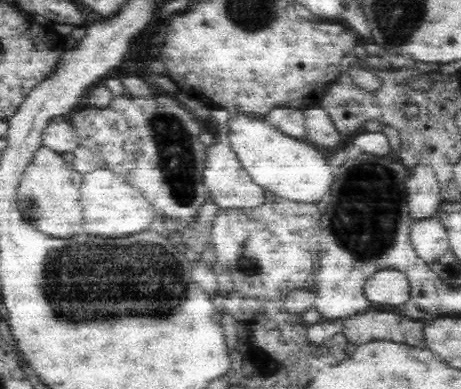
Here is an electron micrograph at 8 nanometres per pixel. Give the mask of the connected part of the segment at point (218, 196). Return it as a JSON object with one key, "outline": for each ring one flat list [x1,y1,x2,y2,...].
{"outline":[[216,140,214,144,206,146,202,159,202,180,208,196,219,208,246,208,265,200,263,188,250,179,224,141]]}

